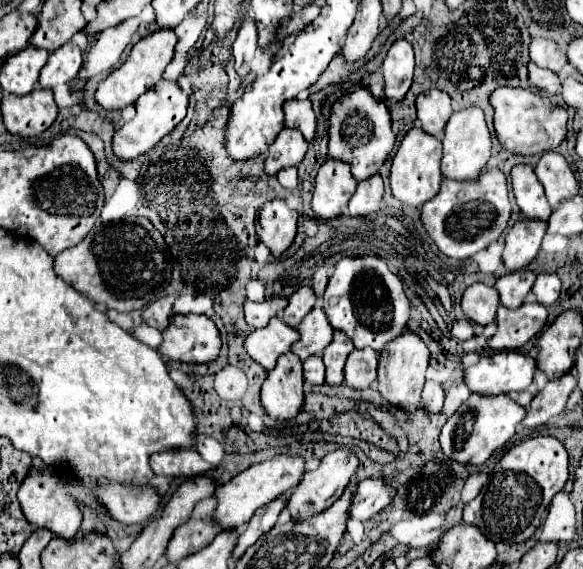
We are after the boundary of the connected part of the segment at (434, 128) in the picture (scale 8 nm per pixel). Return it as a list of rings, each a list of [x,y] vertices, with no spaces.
[[[428,90],[422,92],[416,98],[416,108],[418,108],[418,120],[422,122],[422,128],[428,134],[440,134],[452,116],[452,106],[450,106],[450,96],[442,90]]]

